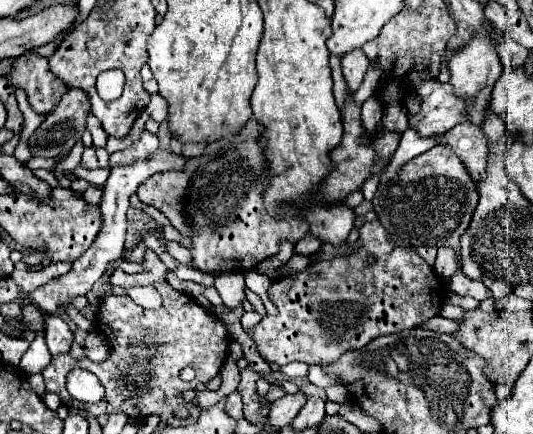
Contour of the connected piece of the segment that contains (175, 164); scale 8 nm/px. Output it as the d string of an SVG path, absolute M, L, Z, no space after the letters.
M157 148L149 158L145 160L135 160L131 164L119 164L115 168L111 168L111 176L105 184L103 190L103 198L101 198L101 212L103 212L103 228L99 232L99 236L95 238L95 242L91 244L89 250L83 252L83 256L79 256L71 270L59 278L53 278L51 282L39 286L37 290L29 292L29 298L33 298L33 302L37 306L41 306L45 312L49 314L65 314L65 306L71 304L71 300L75 296L85 296L93 284L101 278L101 274L105 272L107 264L113 260L119 260L123 256L123 242L125 242L125 230L127 230L127 210L129 210L129 198L135 194L137 186L141 182L145 182L149 176L157 174L157 172L165 172L165 170L183 170L185 168L185 158L181 154L173 154L167 152L163 148Z

